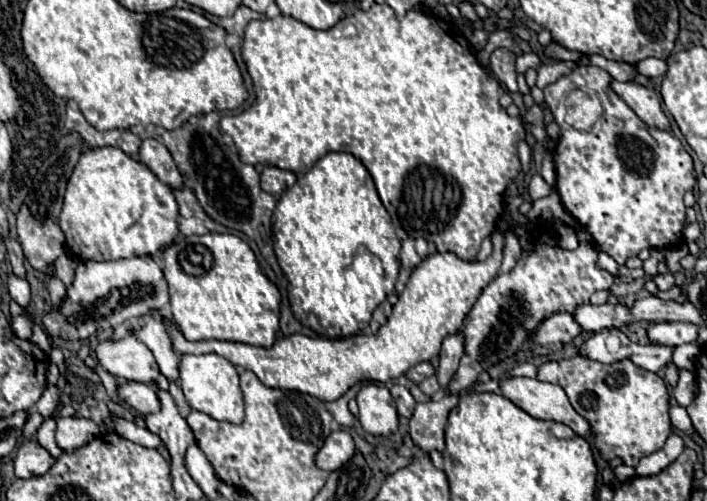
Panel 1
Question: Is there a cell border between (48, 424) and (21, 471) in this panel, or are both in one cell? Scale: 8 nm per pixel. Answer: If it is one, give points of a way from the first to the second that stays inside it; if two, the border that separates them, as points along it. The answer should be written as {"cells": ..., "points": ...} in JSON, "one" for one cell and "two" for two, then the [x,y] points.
{"cells":"two","points":[[36,438],[36,440],[39,442],[39,445],[41,445],[41,447],[44,447],[54,460]]}

